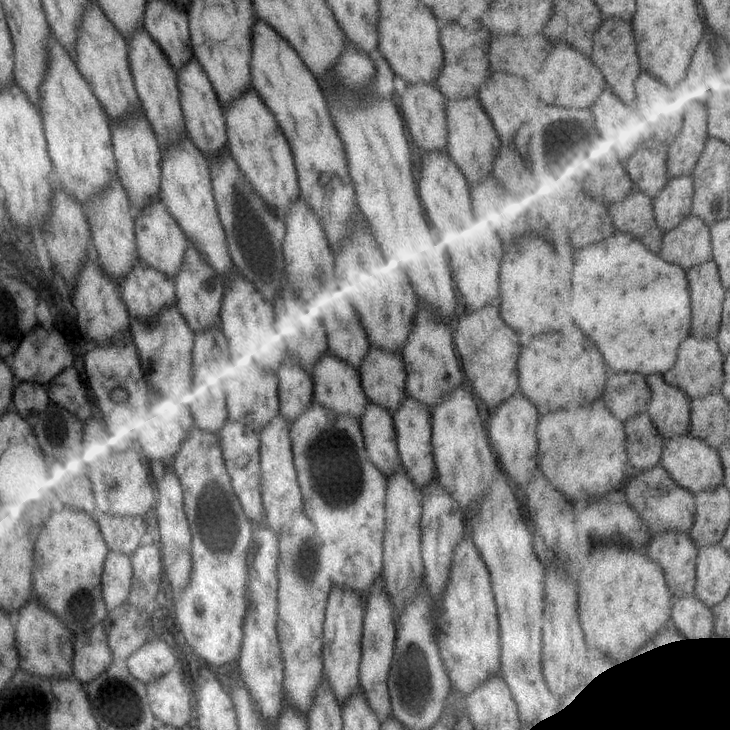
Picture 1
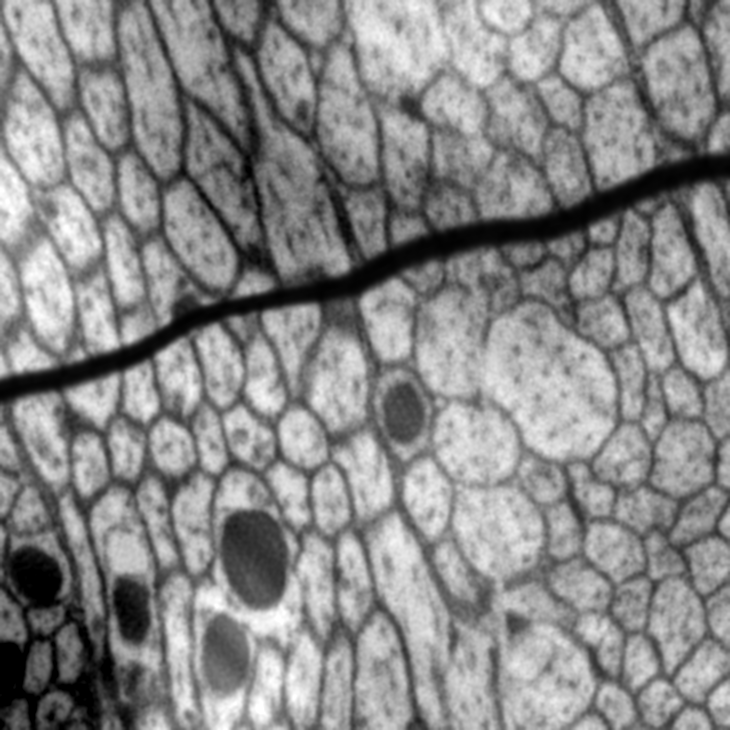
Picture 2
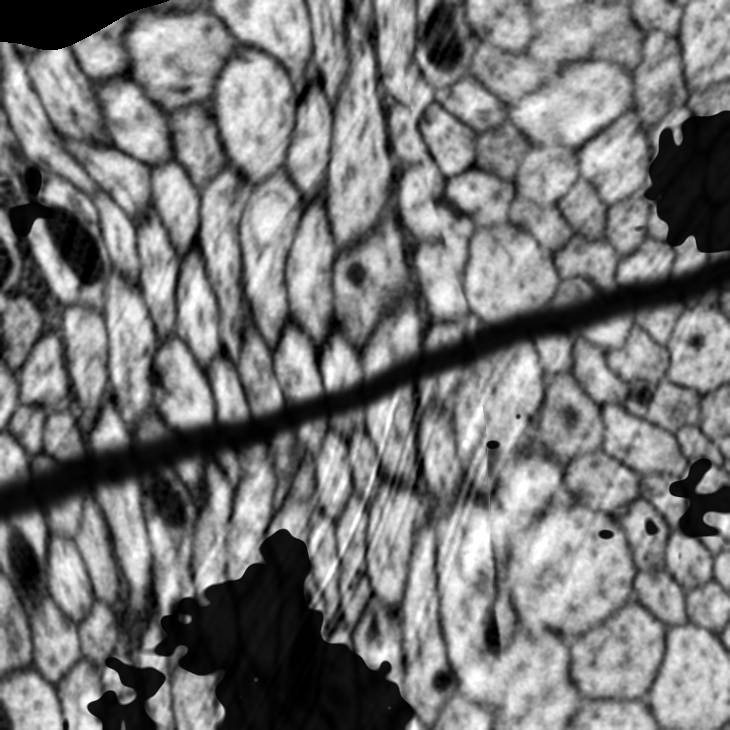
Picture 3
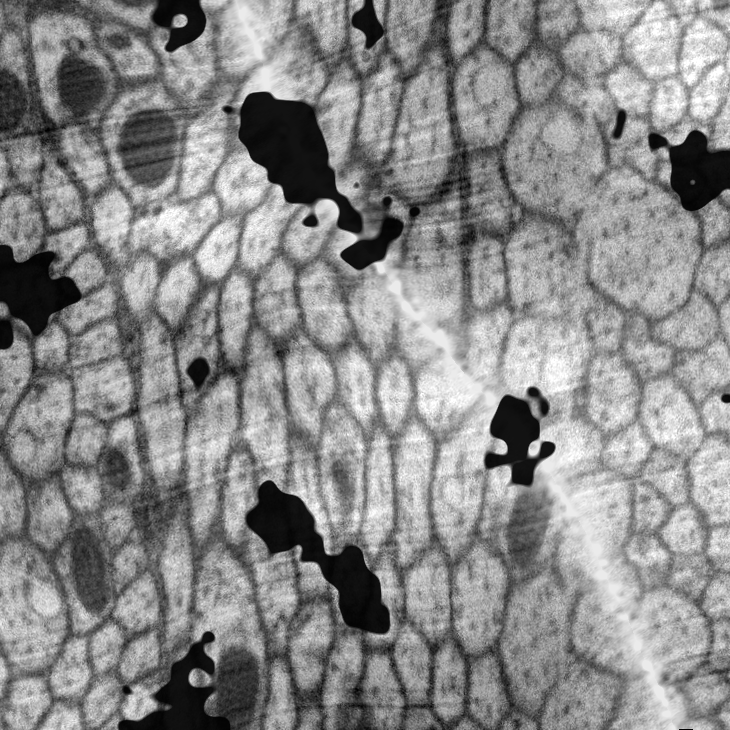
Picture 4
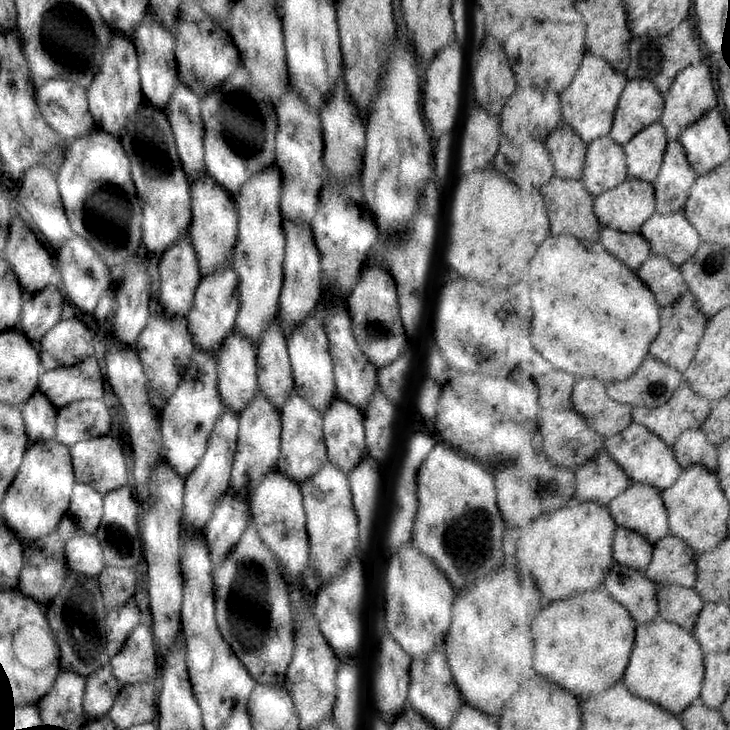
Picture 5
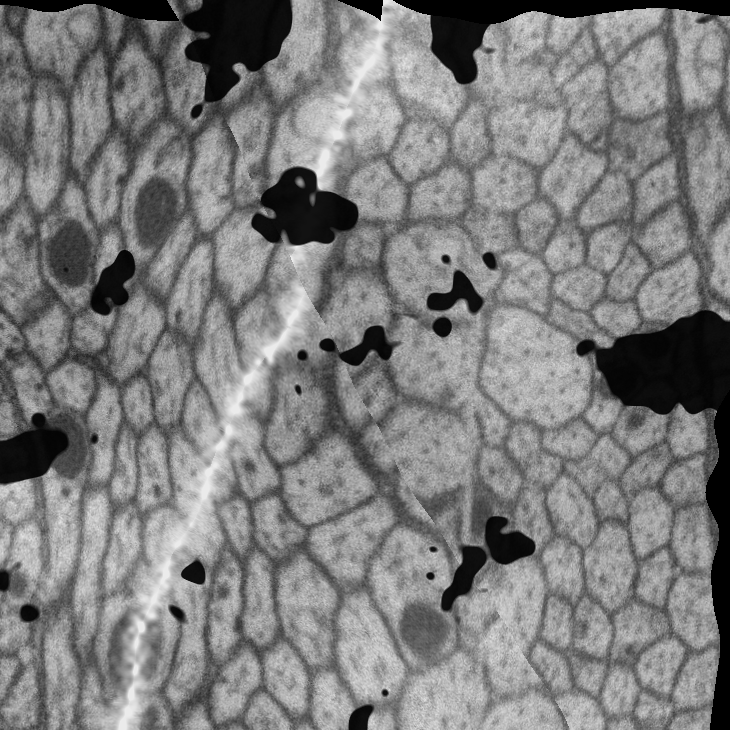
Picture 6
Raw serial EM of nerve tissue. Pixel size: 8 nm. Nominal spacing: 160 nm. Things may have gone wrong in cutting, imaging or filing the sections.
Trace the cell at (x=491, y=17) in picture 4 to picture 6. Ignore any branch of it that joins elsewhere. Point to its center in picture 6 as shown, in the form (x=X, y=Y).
(x=421, y=150)

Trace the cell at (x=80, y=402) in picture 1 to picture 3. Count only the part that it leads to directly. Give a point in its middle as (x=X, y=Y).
(x=63, y=438)

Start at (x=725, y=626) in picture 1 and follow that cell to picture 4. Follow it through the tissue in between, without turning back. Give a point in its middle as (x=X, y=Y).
(x=691, y=575)

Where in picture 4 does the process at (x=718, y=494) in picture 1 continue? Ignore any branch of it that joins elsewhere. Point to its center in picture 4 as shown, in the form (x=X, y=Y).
(x=666, y=473)

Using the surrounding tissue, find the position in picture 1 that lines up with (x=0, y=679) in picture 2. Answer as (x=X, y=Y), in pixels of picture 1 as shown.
(x=79, y=584)

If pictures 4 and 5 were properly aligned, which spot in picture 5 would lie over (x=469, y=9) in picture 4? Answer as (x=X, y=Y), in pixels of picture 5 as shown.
(x=441, y=108)

